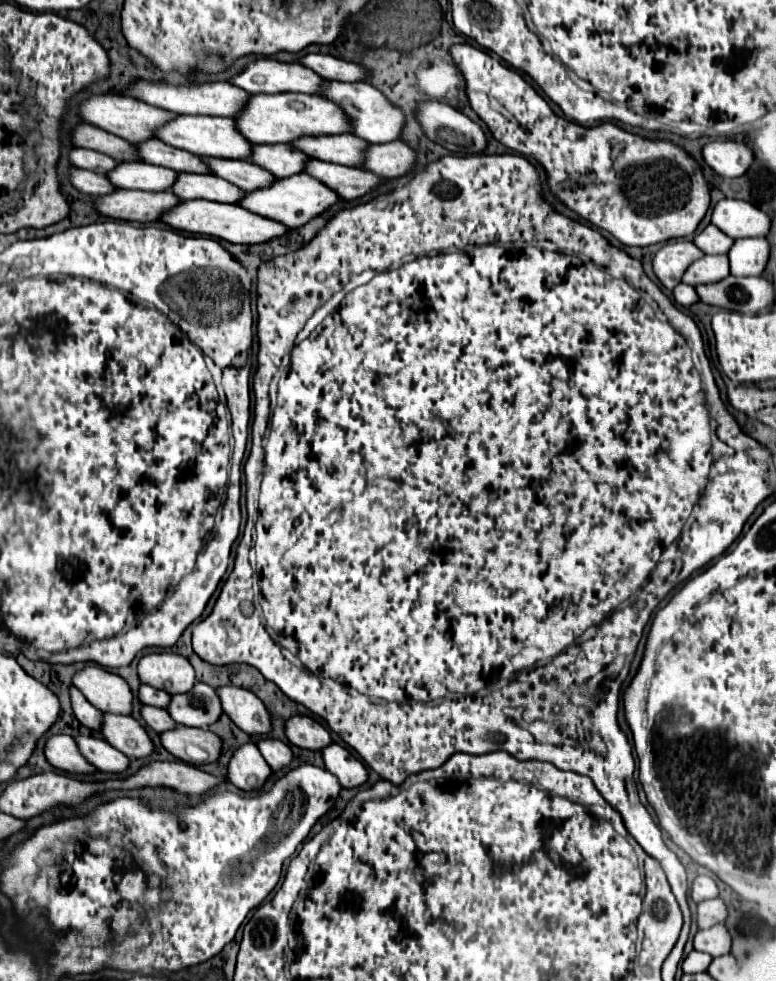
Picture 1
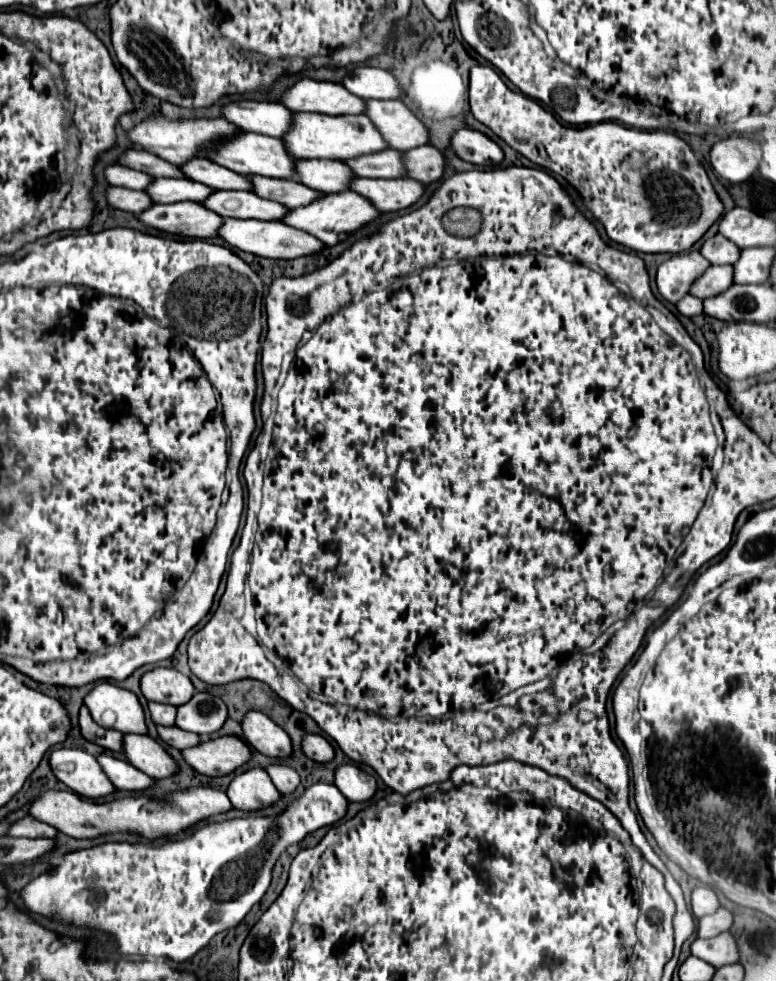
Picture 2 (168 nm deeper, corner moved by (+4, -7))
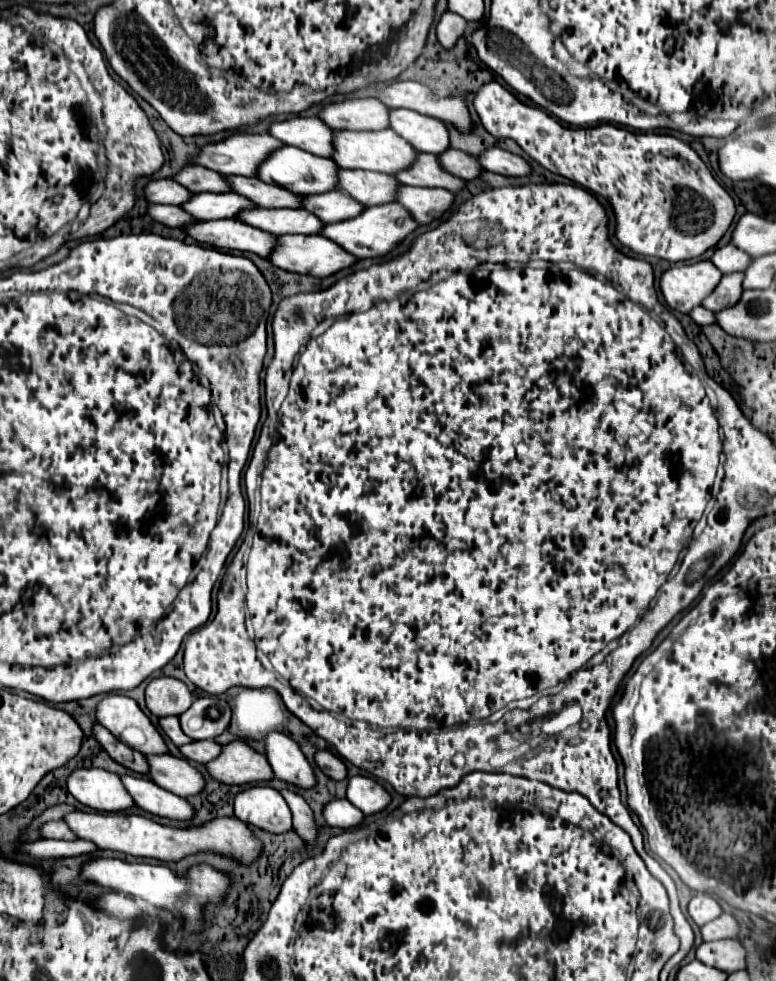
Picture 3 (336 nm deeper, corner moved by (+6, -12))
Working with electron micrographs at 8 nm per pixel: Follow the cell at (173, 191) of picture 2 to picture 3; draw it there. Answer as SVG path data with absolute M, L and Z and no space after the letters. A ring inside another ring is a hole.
M198 192L192 194L180 208L198 220L216 220L216 218L234 218L238 210L252 208L250 200L242 200L242 196L234 196L234 192Z

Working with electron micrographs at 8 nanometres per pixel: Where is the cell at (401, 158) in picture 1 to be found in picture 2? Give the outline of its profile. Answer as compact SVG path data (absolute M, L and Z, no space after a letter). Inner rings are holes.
M424 145L406 151L406 169L408 169L408 177L418 179L422 183L434 183L444 175L446 159L440 149L432 145Z

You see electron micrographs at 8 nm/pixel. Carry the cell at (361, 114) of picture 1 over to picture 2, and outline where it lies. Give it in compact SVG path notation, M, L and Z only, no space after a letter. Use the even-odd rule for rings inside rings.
M366 101L366 115L392 149L410 151L428 143L428 127L402 101Z

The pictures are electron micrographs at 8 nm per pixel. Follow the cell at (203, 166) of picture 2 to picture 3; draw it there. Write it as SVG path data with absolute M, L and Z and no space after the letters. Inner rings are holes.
M224 176L224 180L232 192L252 200L256 206L262 206L262 208L300 208L298 194L286 192L284 188L278 188L274 184L266 184L256 178L246 178L246 176Z

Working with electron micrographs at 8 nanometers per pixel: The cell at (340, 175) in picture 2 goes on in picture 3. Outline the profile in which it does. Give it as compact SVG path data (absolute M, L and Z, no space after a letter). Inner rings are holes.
M338 170L338 190L358 200L362 206L390 202L390 192L398 188L390 174L370 170Z

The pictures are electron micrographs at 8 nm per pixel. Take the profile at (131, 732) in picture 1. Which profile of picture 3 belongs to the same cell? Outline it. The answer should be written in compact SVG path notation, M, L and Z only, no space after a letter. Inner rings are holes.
M154 754L146 756L146 762L150 768L148 778L176 796L194 796L204 788L204 776L184 758L176 758L172 754Z

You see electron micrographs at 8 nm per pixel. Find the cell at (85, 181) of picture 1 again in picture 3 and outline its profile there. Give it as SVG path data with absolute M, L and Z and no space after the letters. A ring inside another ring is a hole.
M148 204L148 214L152 220L156 220L164 226L172 226L172 228L194 220L192 216L186 216L186 212L182 212L182 208L166 206L166 204Z

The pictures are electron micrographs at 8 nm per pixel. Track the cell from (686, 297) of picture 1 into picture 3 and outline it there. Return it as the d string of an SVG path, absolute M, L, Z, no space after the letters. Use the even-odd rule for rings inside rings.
M696 306L692 312L690 312L690 318L698 324L698 326L706 326L706 324L714 324L714 314L702 306Z

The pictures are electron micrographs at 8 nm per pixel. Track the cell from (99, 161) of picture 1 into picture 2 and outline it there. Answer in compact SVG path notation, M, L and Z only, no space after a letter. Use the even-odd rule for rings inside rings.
M112 165L104 171L106 179L110 185L120 185L120 187L128 187L128 189L140 189L144 191L144 187L148 187L148 183L152 183L152 177L148 173L124 167L124 165Z

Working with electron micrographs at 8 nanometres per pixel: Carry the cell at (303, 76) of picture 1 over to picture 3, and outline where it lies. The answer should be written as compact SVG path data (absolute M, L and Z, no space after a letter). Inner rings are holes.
M348 98L330 102L320 110L318 118L340 130L382 130L388 128L388 112L376 98Z

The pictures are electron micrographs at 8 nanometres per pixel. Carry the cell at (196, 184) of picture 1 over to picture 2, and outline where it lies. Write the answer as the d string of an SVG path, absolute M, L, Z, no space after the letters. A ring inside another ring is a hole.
M216 191L204 201L204 207L216 211L222 217L260 221L280 221L280 215L288 211L284 205L262 199L250 191Z

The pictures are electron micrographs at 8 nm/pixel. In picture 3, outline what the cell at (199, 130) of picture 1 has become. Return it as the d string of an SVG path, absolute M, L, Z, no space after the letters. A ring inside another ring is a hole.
M282 146L272 150L256 170L256 178L266 184L282 186L294 194L316 194L316 192L328 192L334 190L334 172L338 172L336 164L330 164L328 158L314 156L306 150L294 148L294 146Z

